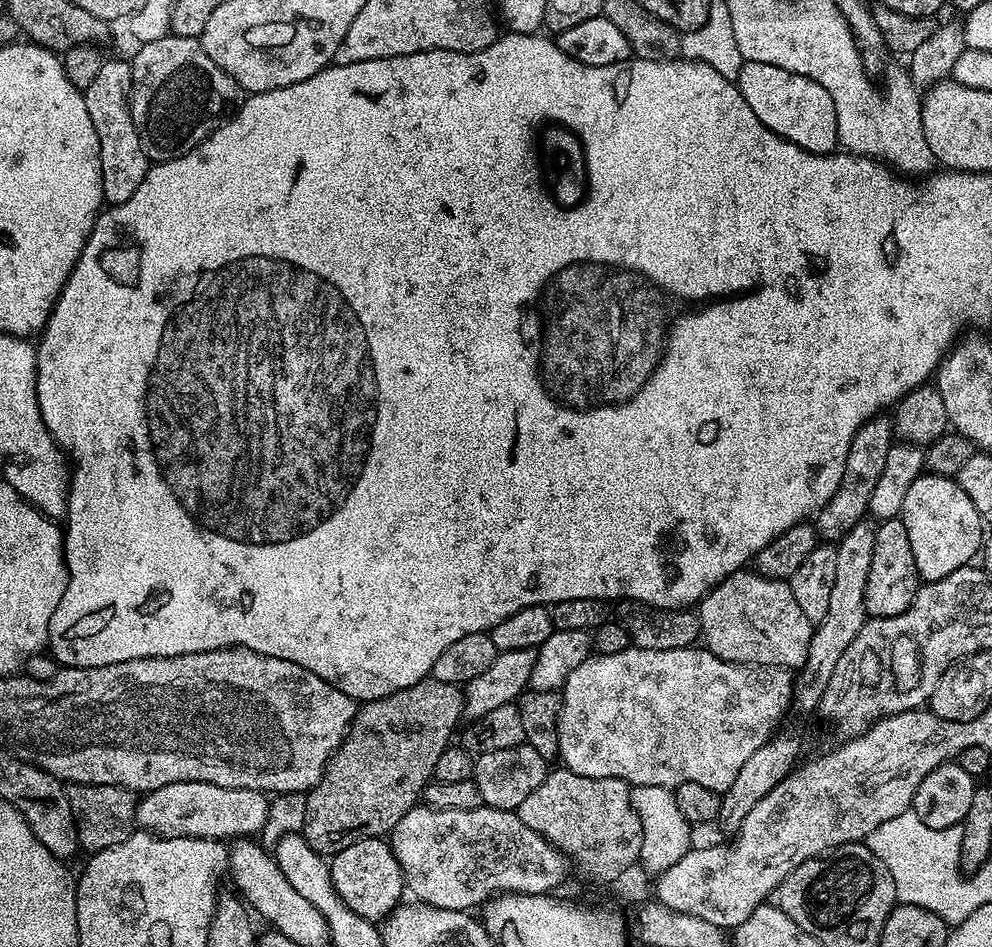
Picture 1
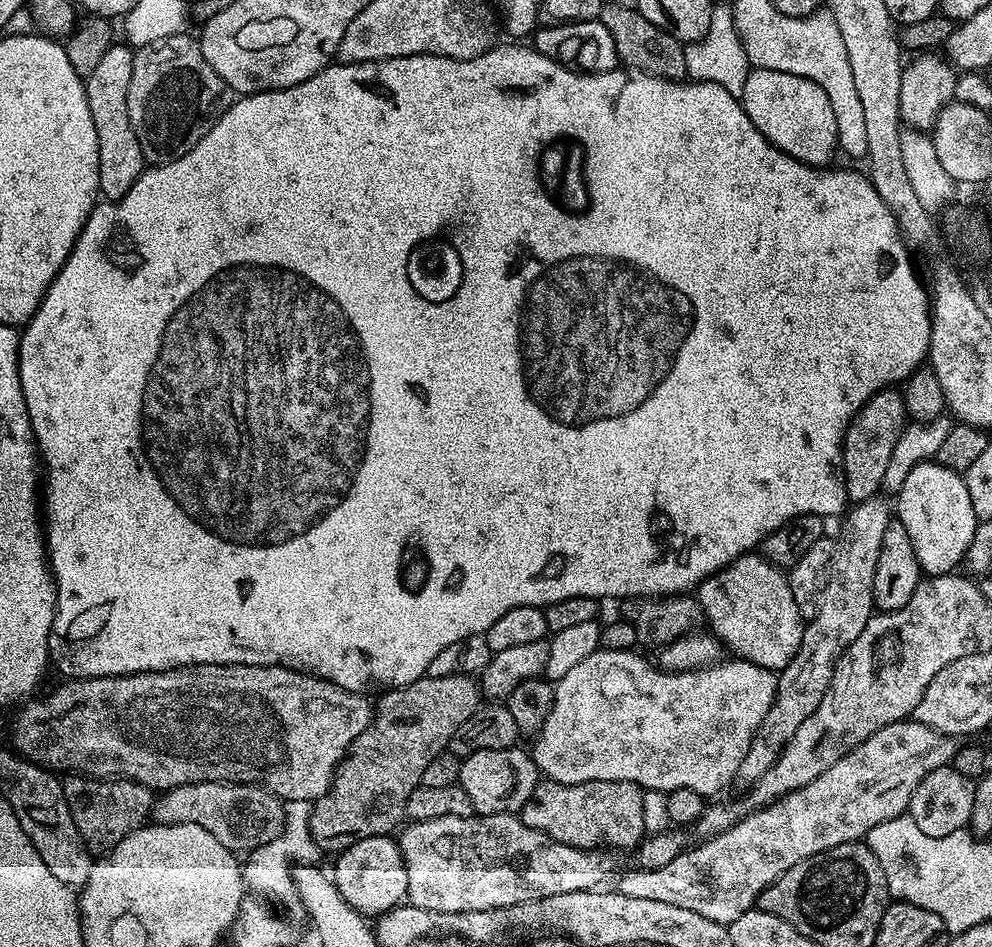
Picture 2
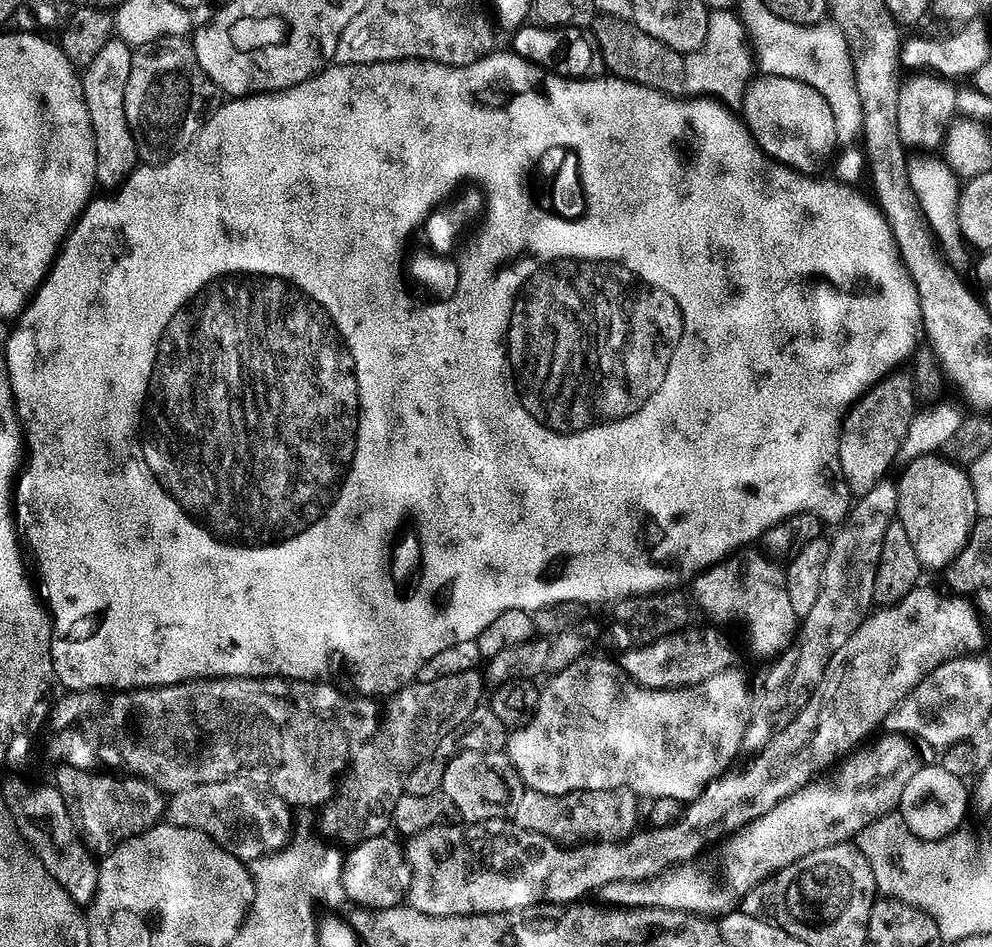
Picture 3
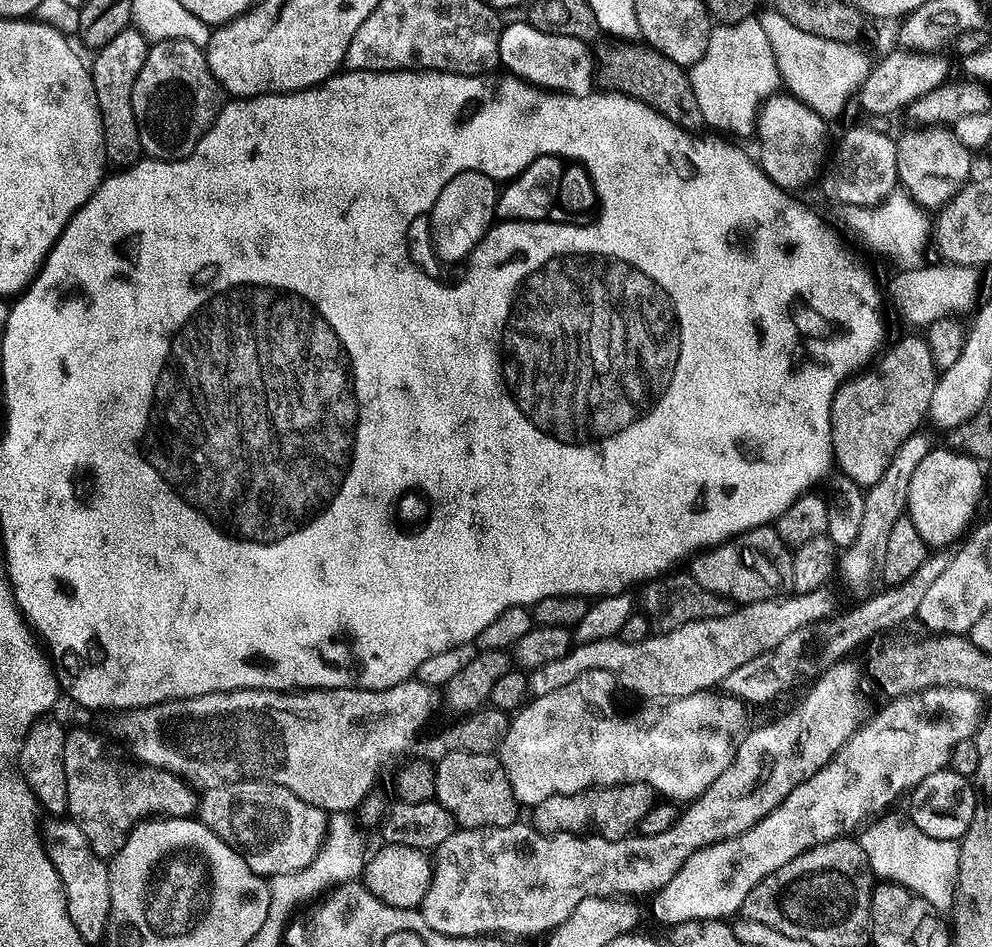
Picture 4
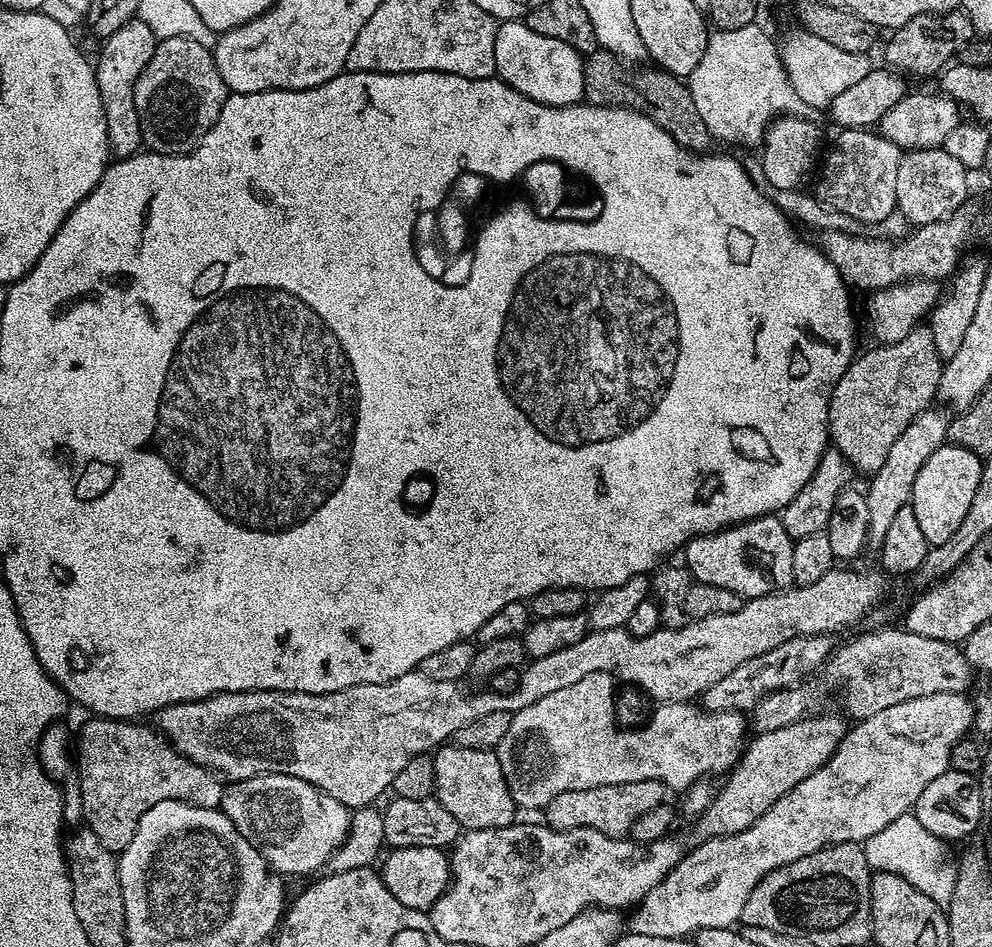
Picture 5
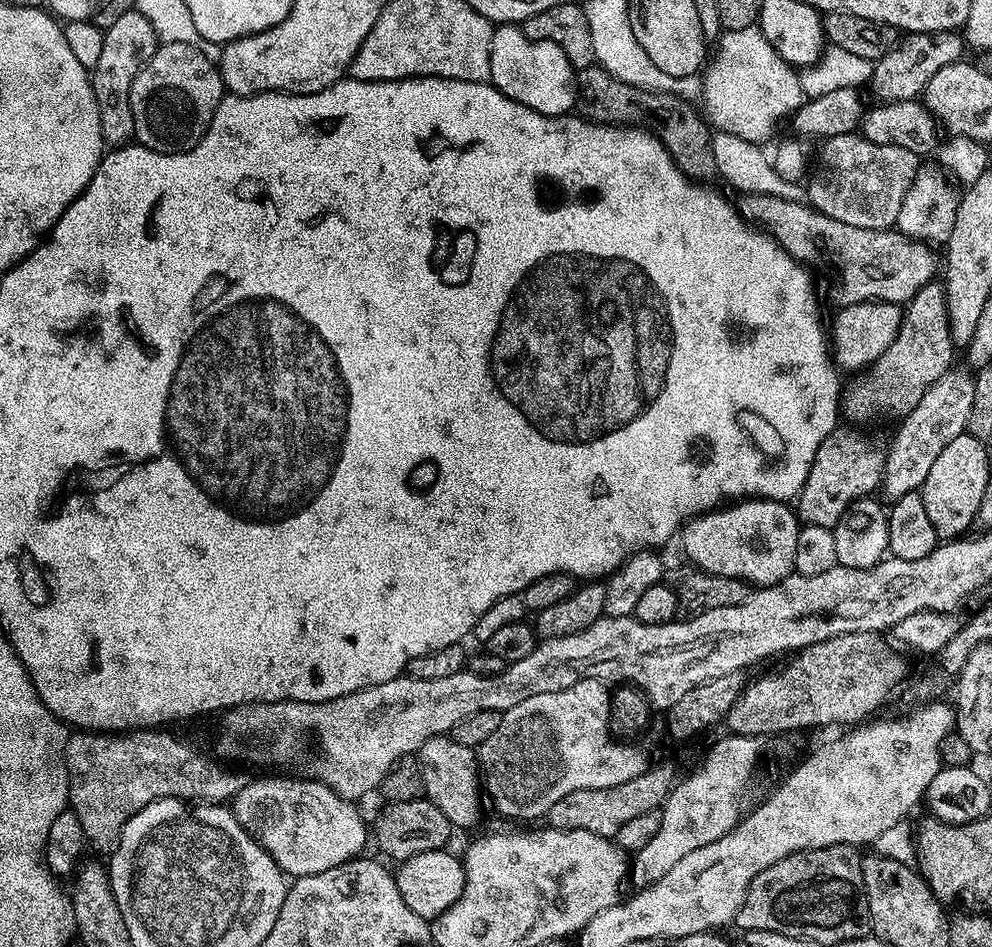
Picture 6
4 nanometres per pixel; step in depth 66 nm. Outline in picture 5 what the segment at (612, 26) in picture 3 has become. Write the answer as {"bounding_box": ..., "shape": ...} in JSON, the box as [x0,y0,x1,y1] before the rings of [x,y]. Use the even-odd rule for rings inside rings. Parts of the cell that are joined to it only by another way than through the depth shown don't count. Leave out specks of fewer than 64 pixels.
{"bounding_box":[584,50,710,154],"shape":[[[596,50],[584,61],[584,91],[594,95],[604,102],[616,102],[620,95],[629,88],[642,103],[643,107],[650,110],[650,115],[660,127],[667,130],[675,138],[680,147],[687,148],[693,153],[700,154],[710,143],[710,135],[706,123],[702,122],[698,114],[694,100],[691,98],[691,90],[681,77],[675,76],[673,72],[665,71],[659,66],[649,66],[641,72],[632,72],[627,76],[624,73],[625,65],[612,52]]]}

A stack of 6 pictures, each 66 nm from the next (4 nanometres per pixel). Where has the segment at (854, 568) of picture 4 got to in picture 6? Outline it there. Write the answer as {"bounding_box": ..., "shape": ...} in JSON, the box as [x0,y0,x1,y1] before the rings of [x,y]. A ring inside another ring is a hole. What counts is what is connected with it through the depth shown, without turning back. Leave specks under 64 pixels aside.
{"bounding_box":[882,374,974,502],"shape":[[[949,374],[943,376],[926,394],[922,394],[922,402],[910,410],[910,414],[899,421],[896,437],[888,448],[888,456],[882,460],[882,492],[895,502],[906,494],[919,492],[924,484],[926,474],[930,474],[930,466],[938,459],[938,454],[954,442],[954,438],[965,435],[970,406],[974,406],[974,386],[971,377],[964,378]]]}

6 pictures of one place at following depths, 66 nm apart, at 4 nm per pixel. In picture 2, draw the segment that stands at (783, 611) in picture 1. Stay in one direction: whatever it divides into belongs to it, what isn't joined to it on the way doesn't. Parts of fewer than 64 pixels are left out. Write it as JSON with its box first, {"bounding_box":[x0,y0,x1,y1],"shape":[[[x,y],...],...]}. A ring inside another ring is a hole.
{"bounding_box":[698,555,806,670],"shape":[[[763,555],[739,556],[722,570],[708,576],[698,586],[698,599],[703,619],[712,627],[709,628],[711,635],[715,636],[727,651],[729,648],[733,657],[773,670],[783,669],[794,658],[802,642],[806,620],[800,615],[798,602],[794,602],[794,594],[790,594],[787,575],[769,560],[765,560]]]}

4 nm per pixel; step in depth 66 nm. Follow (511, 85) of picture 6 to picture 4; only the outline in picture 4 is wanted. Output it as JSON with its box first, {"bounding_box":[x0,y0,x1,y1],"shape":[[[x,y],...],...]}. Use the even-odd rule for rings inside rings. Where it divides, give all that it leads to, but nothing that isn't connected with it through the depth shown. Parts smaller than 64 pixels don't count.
{"bounding_box":[500,22,596,96],"shape":[[[527,22],[505,23],[501,27],[500,64],[508,67],[505,69],[520,80],[552,92],[569,92],[572,96],[586,96],[594,88],[596,62],[589,41],[562,34],[546,34]]]}

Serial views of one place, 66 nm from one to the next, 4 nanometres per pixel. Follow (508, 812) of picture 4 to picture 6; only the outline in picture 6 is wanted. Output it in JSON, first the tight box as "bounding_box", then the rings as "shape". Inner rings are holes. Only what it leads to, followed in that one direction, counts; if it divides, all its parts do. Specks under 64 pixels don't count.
{"bounding_box":[418,735,482,829],"shape":[[[449,735],[435,736],[418,753],[425,797],[443,812],[455,829],[472,828],[482,816],[482,772],[475,749],[454,742]]]}

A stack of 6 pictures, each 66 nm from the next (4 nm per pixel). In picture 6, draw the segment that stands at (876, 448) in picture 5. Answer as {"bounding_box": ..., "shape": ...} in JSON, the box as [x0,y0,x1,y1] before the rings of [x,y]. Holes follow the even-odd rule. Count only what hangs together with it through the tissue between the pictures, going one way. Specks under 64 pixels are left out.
{"bounding_box":[842,283,954,424],"shape":[[[939,283],[919,288],[903,309],[904,320],[900,324],[894,342],[882,358],[867,368],[857,371],[852,381],[847,381],[842,392],[842,416],[852,424],[864,424],[867,420],[893,420],[899,422],[922,402],[922,394],[934,386],[943,376],[949,375],[954,345],[948,330],[948,314],[944,289]]]}

